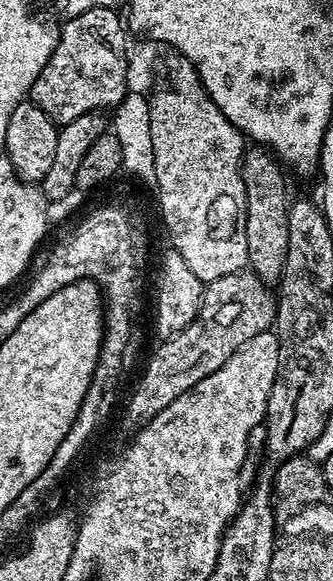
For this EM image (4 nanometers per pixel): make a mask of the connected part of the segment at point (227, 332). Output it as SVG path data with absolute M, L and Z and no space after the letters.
M250 269L229 273L207 284L195 321L175 337L158 342L153 356L146 361L145 372L125 407L126 425L141 428L155 413L167 409L175 397L183 397L203 377L211 377L235 349L243 349L251 337L270 330L277 322L277 300L274 288Z

